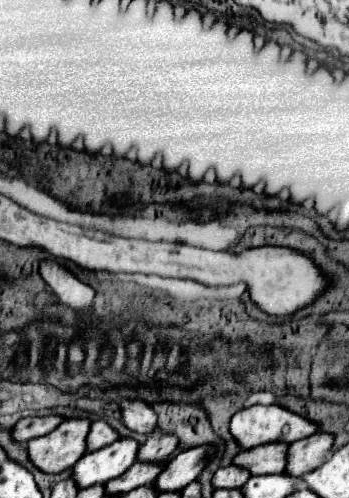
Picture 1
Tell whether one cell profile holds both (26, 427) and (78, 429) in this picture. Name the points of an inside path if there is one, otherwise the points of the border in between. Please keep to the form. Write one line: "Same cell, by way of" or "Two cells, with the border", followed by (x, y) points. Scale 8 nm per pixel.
Two cells, with the border (26, 445), (29, 440), (52, 432), (64, 420)

